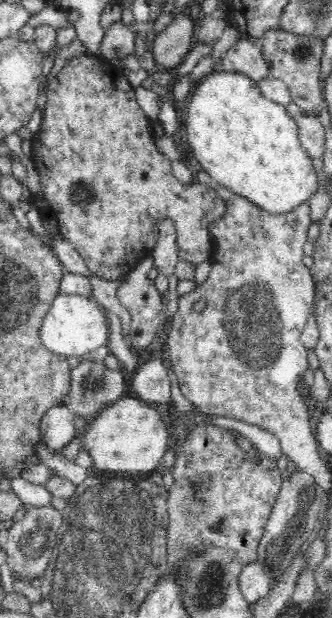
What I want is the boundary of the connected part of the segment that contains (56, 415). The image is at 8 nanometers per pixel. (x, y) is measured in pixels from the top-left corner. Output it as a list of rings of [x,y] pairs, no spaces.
[[[64,404],[50,408],[41,420],[40,428],[41,442],[50,452],[62,452],[78,436],[74,415]]]

